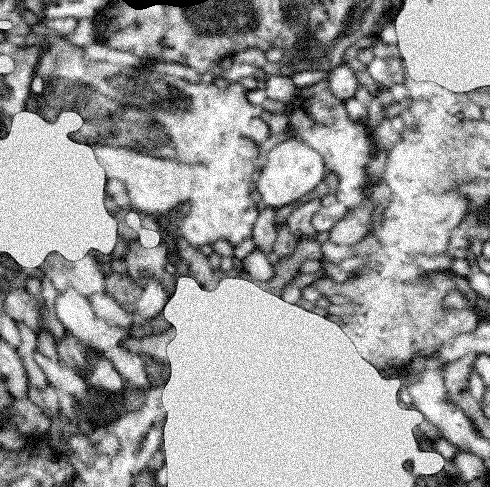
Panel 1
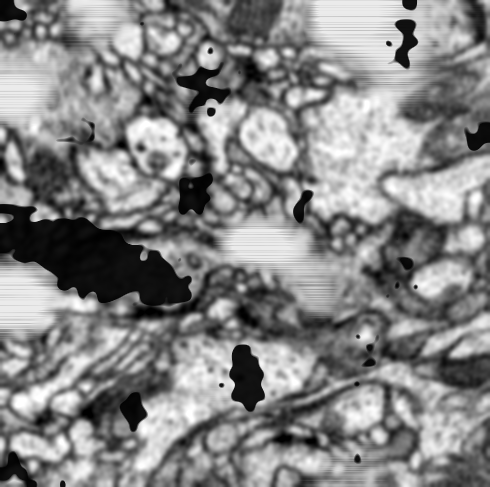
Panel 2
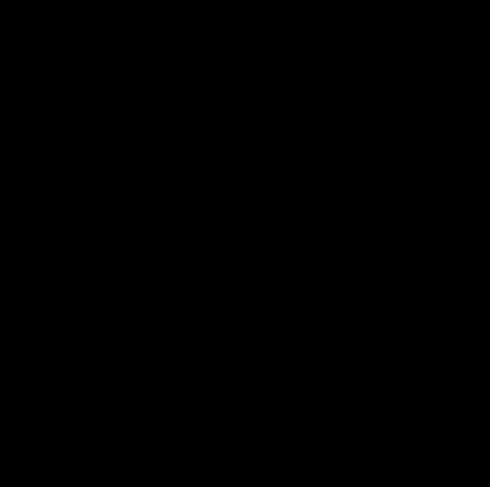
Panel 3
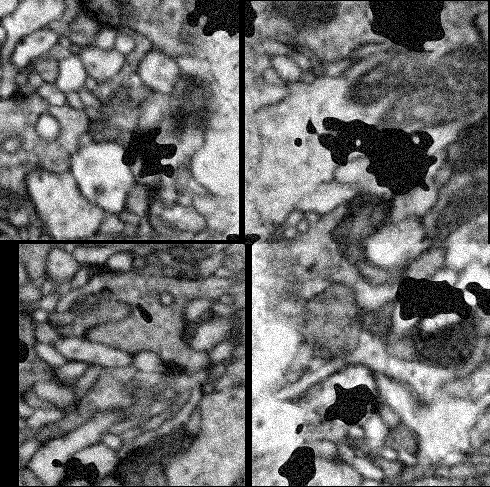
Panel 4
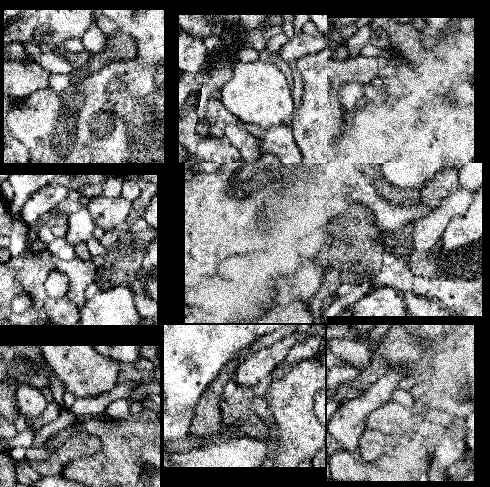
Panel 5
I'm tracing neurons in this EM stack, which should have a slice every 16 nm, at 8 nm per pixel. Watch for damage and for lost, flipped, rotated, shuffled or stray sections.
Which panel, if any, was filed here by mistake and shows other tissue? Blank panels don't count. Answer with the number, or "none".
none

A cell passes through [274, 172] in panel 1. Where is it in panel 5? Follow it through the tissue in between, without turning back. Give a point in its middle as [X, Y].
[259, 93]

